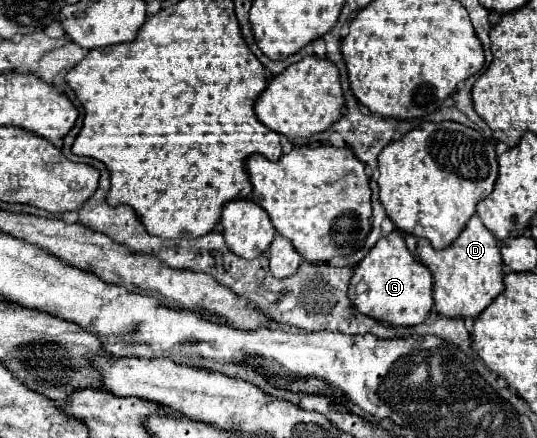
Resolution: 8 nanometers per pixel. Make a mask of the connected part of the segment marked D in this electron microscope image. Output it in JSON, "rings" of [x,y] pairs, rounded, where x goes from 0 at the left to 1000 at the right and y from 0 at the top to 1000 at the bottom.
{"rings":[[[881,491],[855,541],[829,568],[806,568],[799,550],[777,550],[780,596],[806,623],[806,678],[818,719],[829,724],[888,724],[937,664],[937,596],[926,546]]]}

